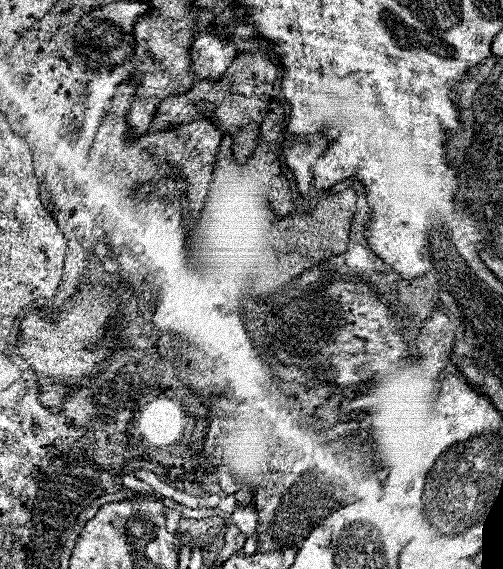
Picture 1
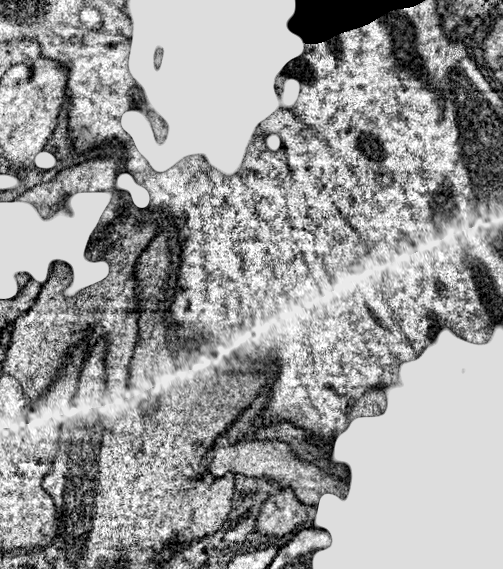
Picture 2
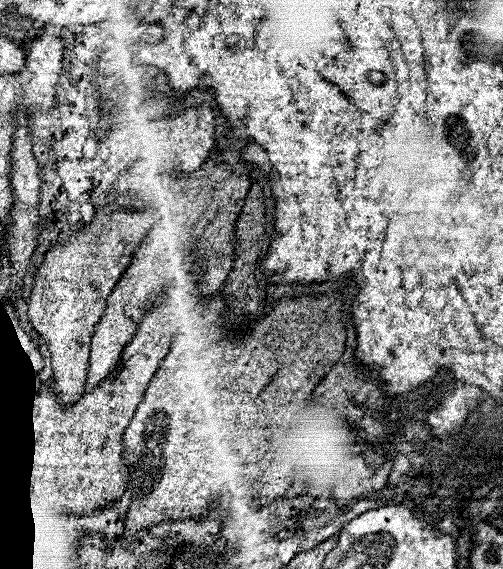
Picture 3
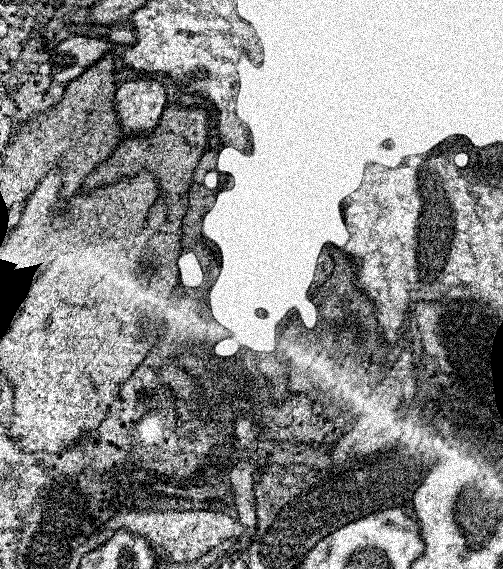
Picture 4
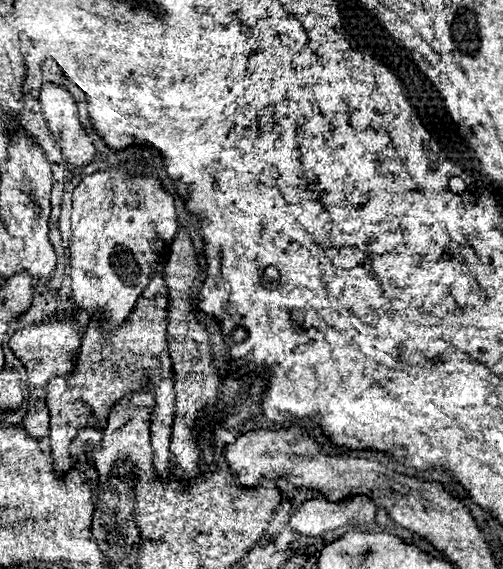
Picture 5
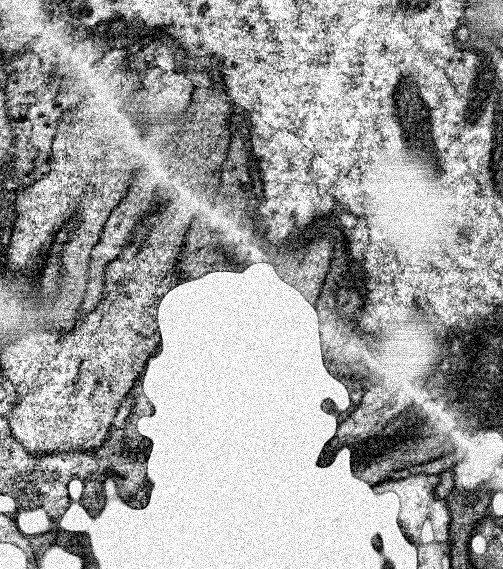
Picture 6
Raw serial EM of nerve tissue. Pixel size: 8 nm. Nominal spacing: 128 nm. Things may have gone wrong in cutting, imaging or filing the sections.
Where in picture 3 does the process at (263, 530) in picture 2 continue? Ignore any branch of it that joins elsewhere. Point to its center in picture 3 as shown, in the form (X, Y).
(353, 478)

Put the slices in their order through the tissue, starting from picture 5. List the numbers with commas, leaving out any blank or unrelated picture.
5, 2, 3, 6, 4, 1

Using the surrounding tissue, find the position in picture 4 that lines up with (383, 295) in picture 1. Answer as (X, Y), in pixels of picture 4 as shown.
(365, 314)

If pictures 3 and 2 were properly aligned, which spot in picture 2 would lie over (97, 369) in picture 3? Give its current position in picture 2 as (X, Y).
(12, 383)

